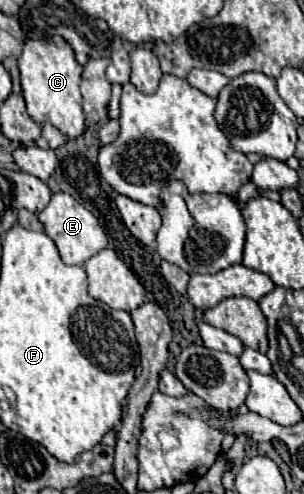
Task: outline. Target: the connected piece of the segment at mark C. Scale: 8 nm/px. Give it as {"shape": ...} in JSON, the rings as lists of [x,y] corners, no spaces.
{"shape":[[[28,40],[24,44],[22,56],[18,58],[22,96],[26,100],[28,114],[34,122],[50,122],[68,140],[76,140],[86,132],[86,114],[82,110],[80,94],[80,74],[82,66],[74,58],[74,50],[68,44],[56,46],[46,40]]]}

